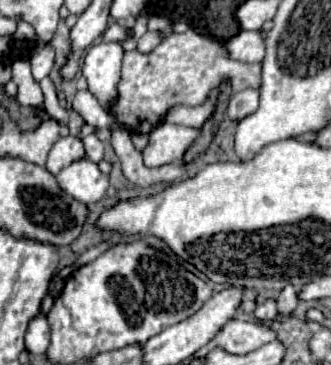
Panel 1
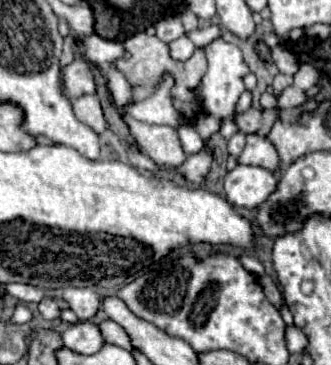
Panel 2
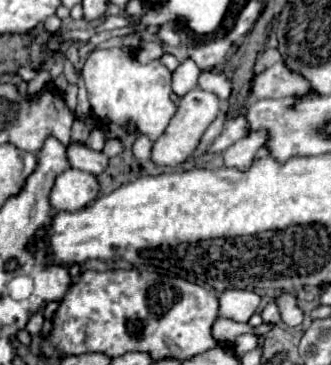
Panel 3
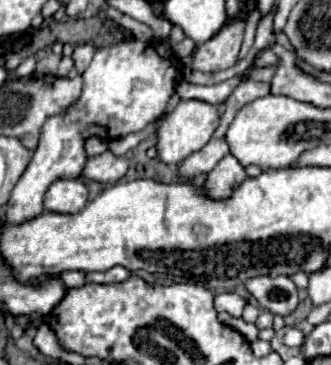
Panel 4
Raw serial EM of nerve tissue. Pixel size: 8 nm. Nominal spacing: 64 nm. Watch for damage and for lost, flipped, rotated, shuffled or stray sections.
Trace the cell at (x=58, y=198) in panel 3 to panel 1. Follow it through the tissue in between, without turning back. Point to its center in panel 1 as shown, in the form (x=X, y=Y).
(x=83, y=181)

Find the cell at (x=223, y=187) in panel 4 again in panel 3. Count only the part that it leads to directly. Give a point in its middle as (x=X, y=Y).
(x=241, y=156)

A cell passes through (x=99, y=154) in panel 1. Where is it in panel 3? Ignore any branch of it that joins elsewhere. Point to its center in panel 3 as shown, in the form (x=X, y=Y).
(x=96, y=142)

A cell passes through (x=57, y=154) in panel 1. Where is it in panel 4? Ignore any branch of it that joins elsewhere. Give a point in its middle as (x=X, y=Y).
(x=106, y=168)

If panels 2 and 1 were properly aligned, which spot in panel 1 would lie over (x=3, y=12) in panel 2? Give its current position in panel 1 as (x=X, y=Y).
(x=327, y=12)

